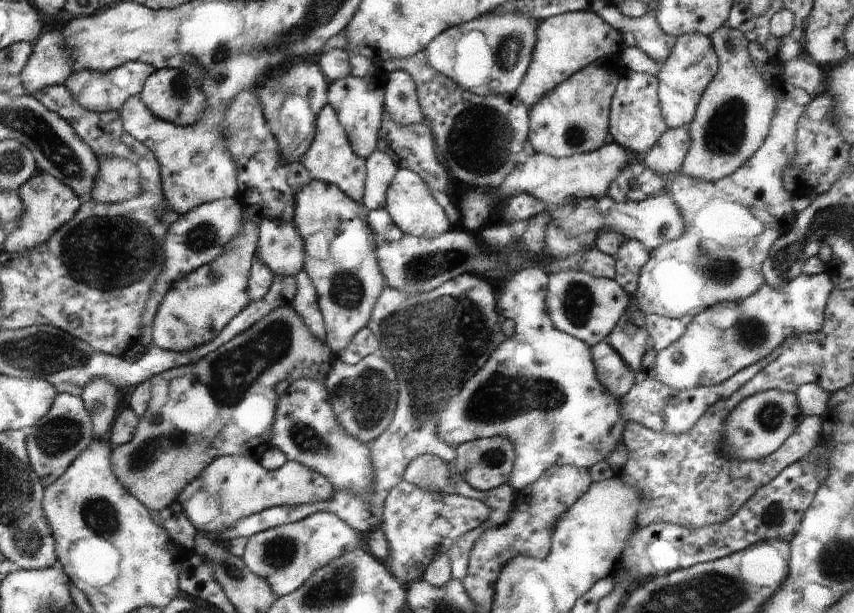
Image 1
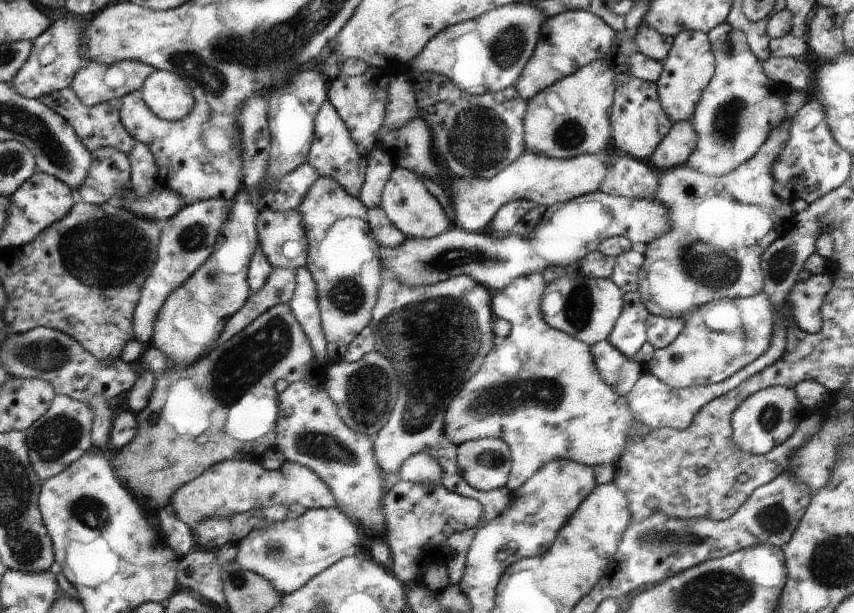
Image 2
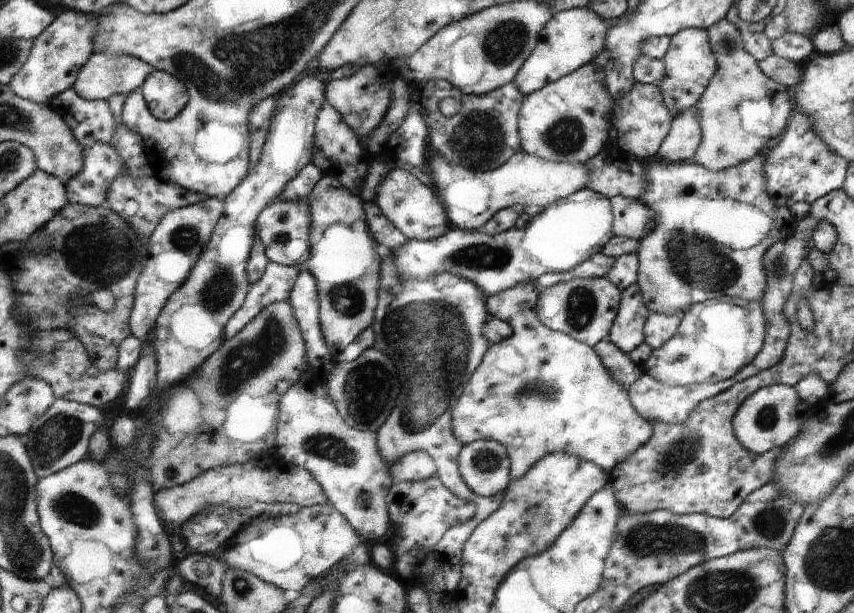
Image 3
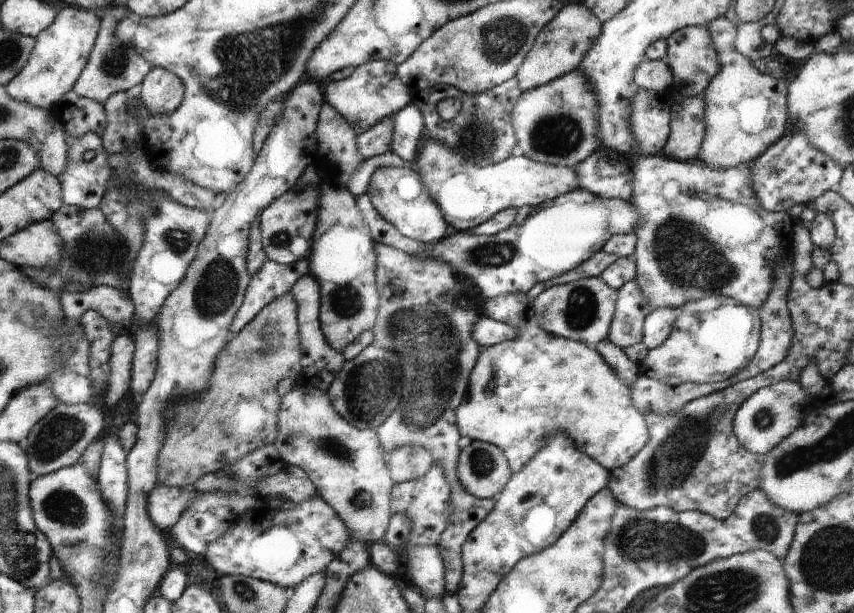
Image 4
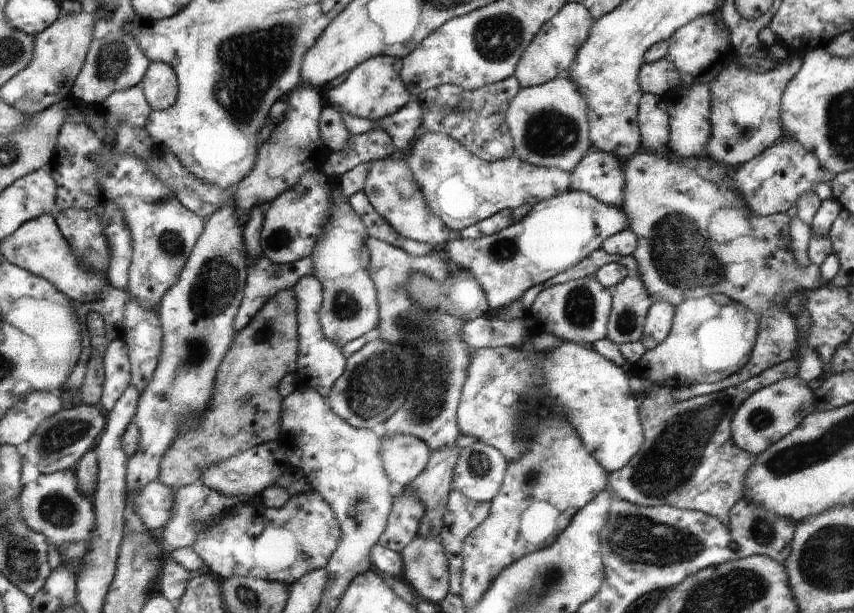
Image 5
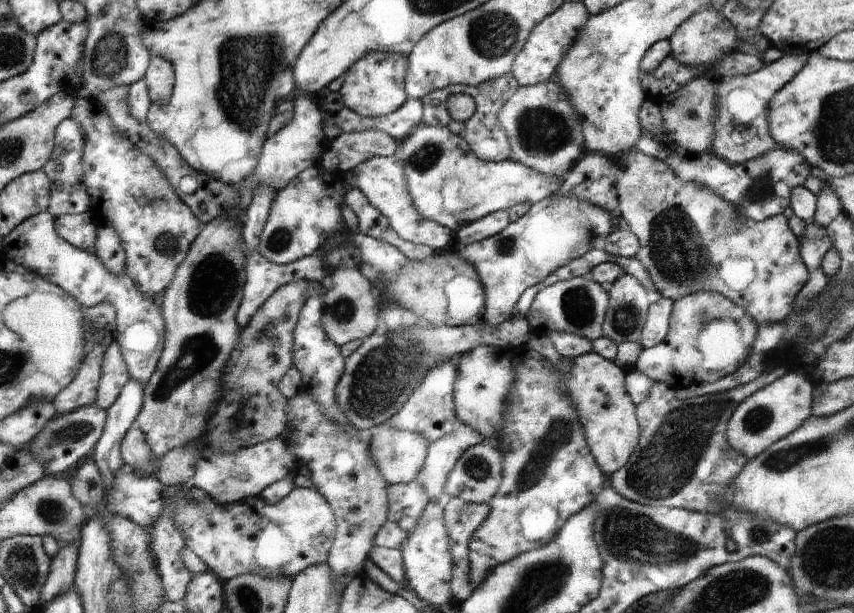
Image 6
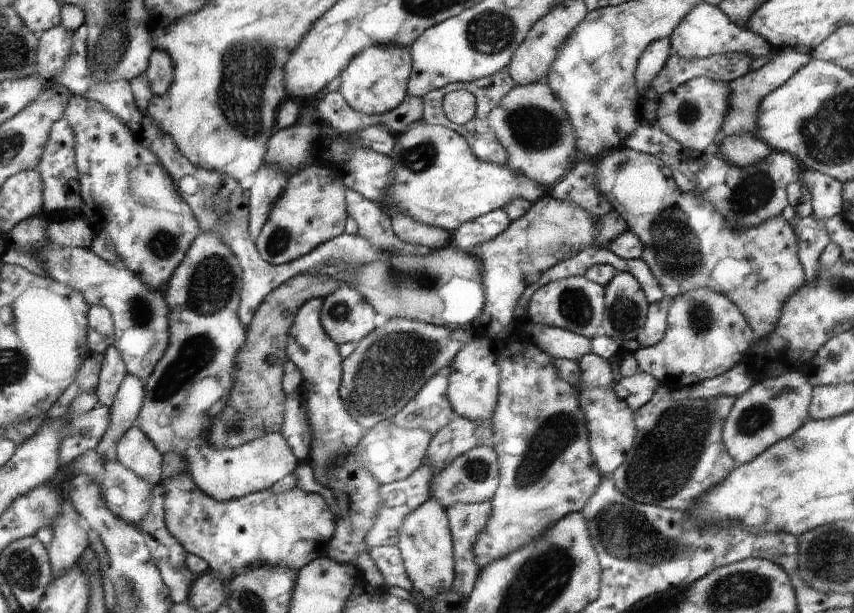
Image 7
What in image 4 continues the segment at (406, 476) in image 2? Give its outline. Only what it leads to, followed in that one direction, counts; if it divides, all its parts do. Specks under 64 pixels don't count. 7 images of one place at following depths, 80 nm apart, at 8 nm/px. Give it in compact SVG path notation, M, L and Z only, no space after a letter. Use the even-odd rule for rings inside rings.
M408 444L392 450L386 456L386 464L394 484L407 483L428 473L434 457L420 444Z

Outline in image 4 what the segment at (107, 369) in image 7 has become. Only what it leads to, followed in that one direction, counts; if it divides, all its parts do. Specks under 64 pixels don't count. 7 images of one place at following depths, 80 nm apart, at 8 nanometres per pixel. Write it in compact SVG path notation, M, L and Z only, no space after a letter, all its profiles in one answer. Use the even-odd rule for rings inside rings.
M125 332L112 342L111 358L108 358L110 377L104 394L107 406L115 406L129 392L133 355L132 335Z

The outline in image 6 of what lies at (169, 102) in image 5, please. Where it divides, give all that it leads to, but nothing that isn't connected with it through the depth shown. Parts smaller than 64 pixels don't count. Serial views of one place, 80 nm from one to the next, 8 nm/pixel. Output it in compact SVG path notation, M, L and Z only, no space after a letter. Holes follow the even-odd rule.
M162 56L152 57L152 70L147 70L148 78L144 78L151 102L166 104L175 89L175 70L172 64Z

